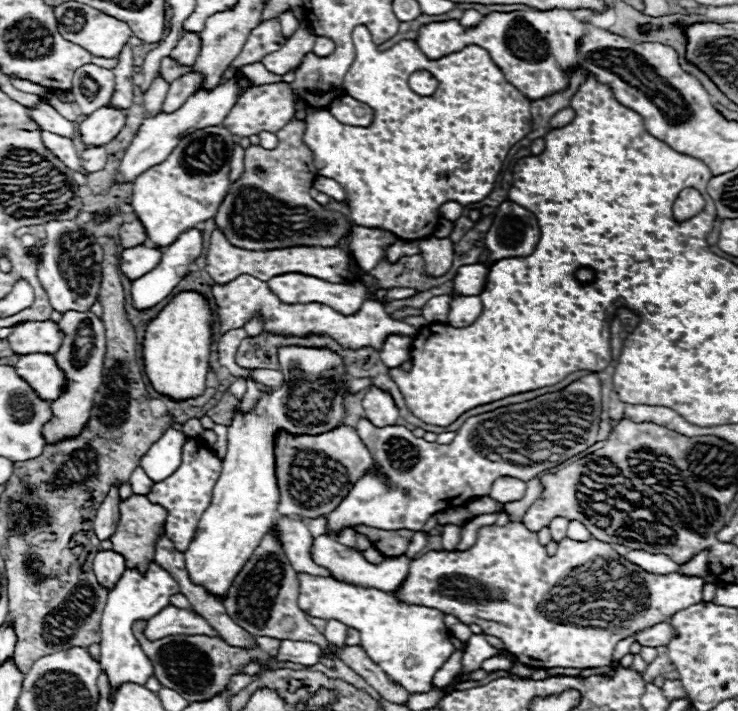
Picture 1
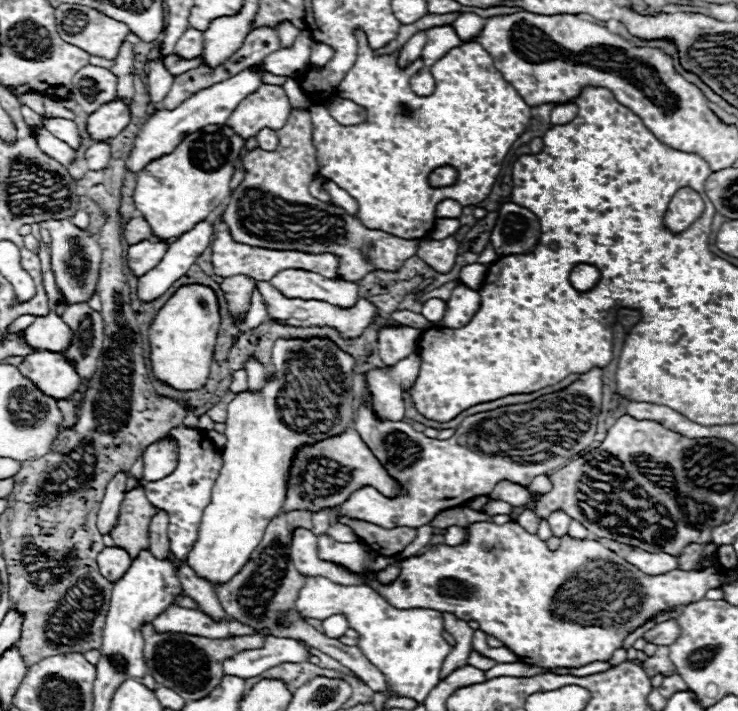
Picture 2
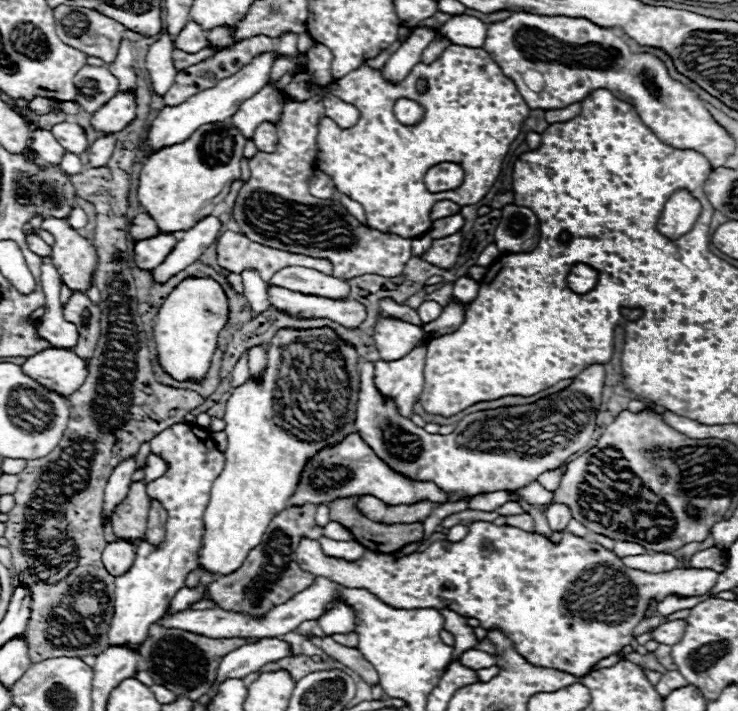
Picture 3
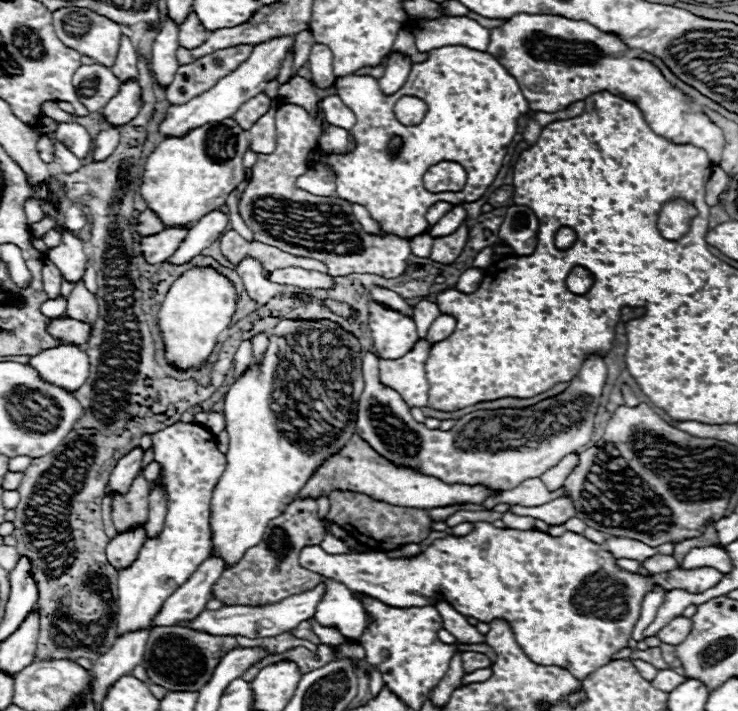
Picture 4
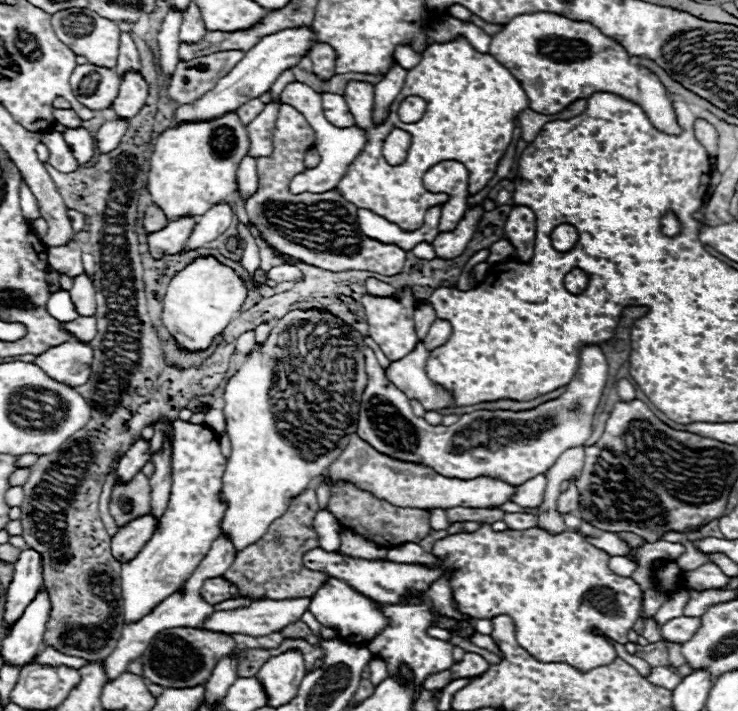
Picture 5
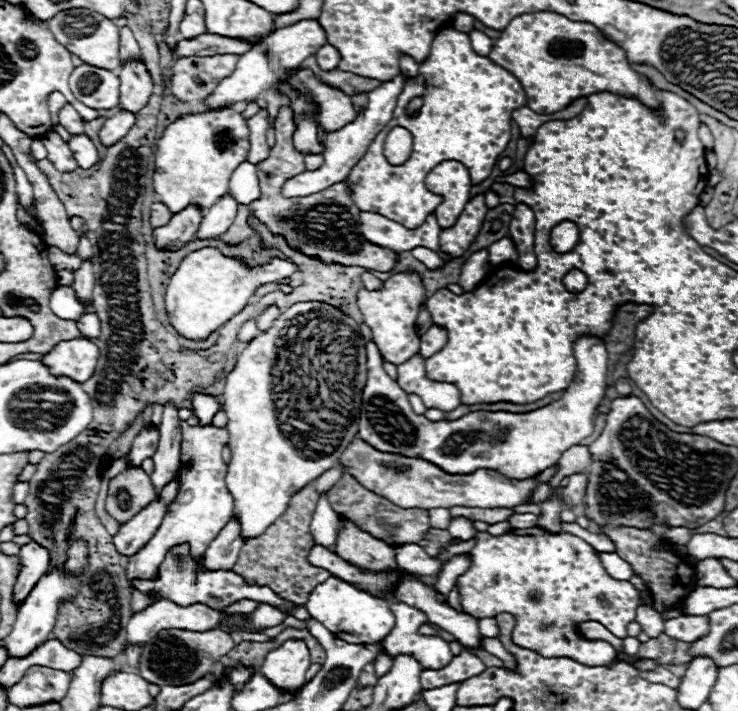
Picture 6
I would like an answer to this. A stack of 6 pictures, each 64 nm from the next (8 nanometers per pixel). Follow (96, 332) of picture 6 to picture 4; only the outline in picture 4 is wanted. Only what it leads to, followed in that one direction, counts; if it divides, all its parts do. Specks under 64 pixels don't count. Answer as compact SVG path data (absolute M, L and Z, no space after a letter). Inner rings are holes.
M58 318L58 320L52 320L48 332L54 336L54 338L60 338L64 340L64 344L78 344L82 346L84 342L90 340L90 326L86 322L80 322L80 320L64 320L64 318Z

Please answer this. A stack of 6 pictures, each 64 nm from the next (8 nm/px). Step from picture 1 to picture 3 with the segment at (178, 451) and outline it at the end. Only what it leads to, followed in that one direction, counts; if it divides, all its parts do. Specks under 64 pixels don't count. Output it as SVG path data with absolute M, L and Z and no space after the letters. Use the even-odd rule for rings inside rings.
M150 454L148 460L146 460L146 476L144 476L144 480L152 482L152 480L160 478L164 472L166 472L166 464L158 456Z

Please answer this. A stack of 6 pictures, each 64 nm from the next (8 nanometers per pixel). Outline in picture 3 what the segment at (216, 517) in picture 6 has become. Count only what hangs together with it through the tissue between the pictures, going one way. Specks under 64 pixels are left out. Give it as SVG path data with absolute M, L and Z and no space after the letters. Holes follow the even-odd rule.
M180 422L160 432L150 440L152 454L160 454L168 462L168 472L146 484L146 490L152 498L160 500L168 512L166 520L166 538L160 546L140 542L136 550L136 560L128 572L116 578L116 602L114 618L110 624L108 640L110 644L136 644L144 642L148 626L164 616L172 596L184 586L184 578L200 568L198 552L202 548L204 536L204 510L210 500L210 488L214 480L224 470L224 454L216 448L212 436L200 426Z

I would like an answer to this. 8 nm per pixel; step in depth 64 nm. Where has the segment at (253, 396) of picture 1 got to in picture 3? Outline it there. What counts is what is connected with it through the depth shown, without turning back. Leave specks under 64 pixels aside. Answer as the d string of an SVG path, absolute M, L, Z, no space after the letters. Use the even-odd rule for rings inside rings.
M252 346L250 348L248 366L250 366L250 374L256 378L264 372L264 368L266 368L266 348L264 346Z

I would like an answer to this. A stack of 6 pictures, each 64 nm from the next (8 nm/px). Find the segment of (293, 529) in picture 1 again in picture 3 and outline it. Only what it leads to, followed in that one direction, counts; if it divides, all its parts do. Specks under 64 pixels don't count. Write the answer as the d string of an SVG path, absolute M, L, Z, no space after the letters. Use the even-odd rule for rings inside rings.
M472 522L470 532L460 542L438 540L424 552L394 558L390 554L376 554L366 550L362 558L348 562L326 556L314 540L302 540L296 550L296 562L302 570L314 576L324 576L346 588L366 588L392 608L450 608L466 618L480 620L486 630L500 628L516 646L516 650L534 666L558 668L576 678L584 678L602 658L620 652L628 646L628 636L634 632L650 598L664 600L668 594L700 596L708 592L718 572L708 568L676 568L672 572L648 574L626 568L622 560L596 542L588 542L574 534L564 534L558 544L536 532L524 532L514 526L496 526L492 522Z

